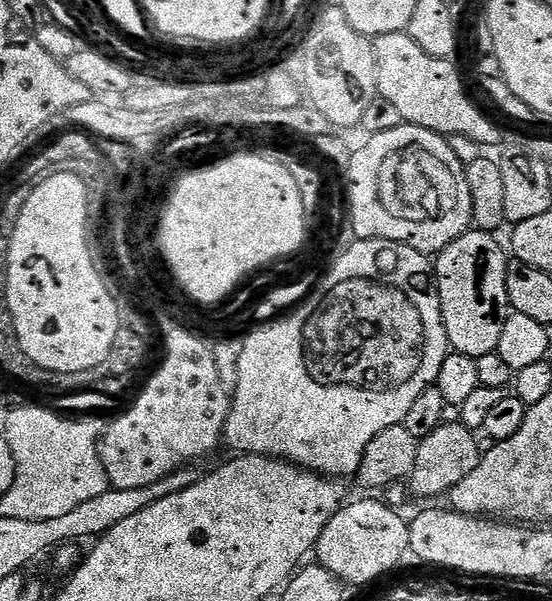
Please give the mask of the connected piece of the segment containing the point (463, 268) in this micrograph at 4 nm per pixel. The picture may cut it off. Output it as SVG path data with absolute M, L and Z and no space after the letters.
M471 230L456 238L436 256L436 279L446 337L453 351L462 356L480 357L498 351L504 322L511 314L506 265L508 252L498 245L499 237Z

